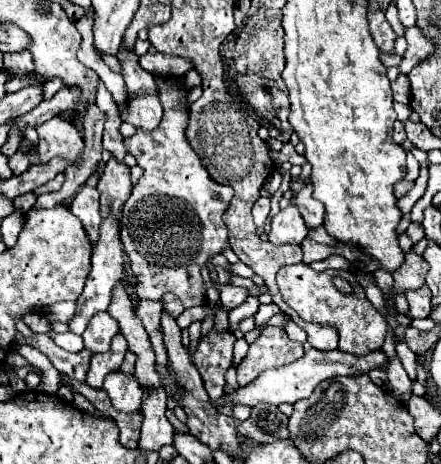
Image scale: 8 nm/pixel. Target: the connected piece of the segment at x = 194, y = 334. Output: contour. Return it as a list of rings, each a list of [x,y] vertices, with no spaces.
[[[197,321],[192,323],[190,327],[188,327],[189,337],[191,344],[188,349],[188,353],[190,355],[190,358],[192,359],[193,353],[197,347],[199,337],[201,336],[201,323],[202,321]]]

